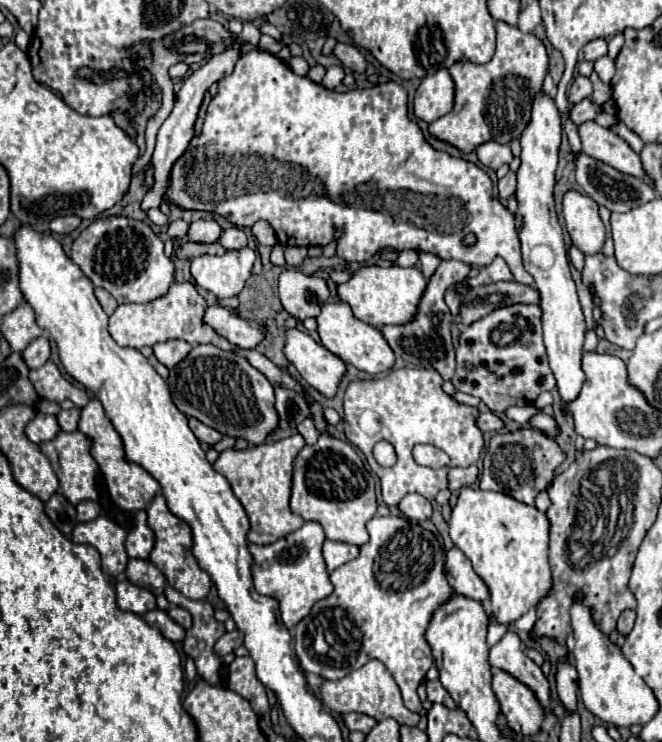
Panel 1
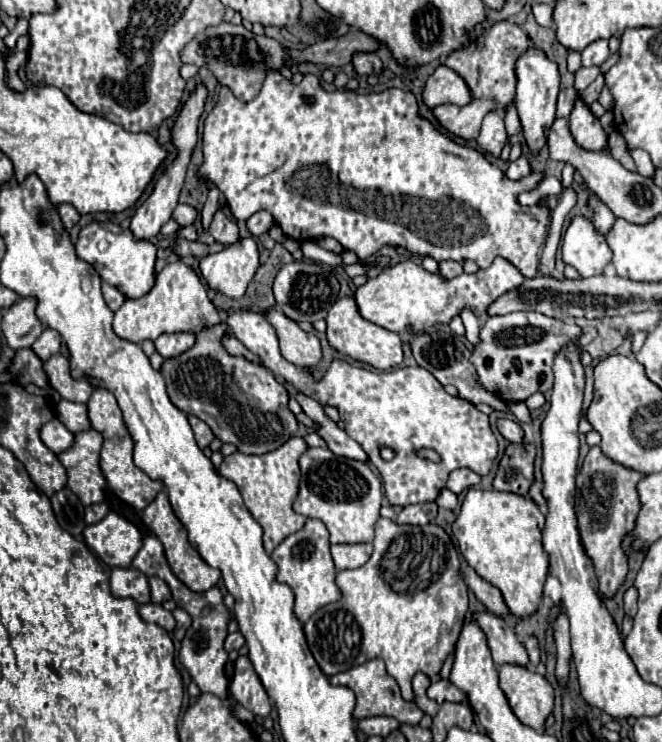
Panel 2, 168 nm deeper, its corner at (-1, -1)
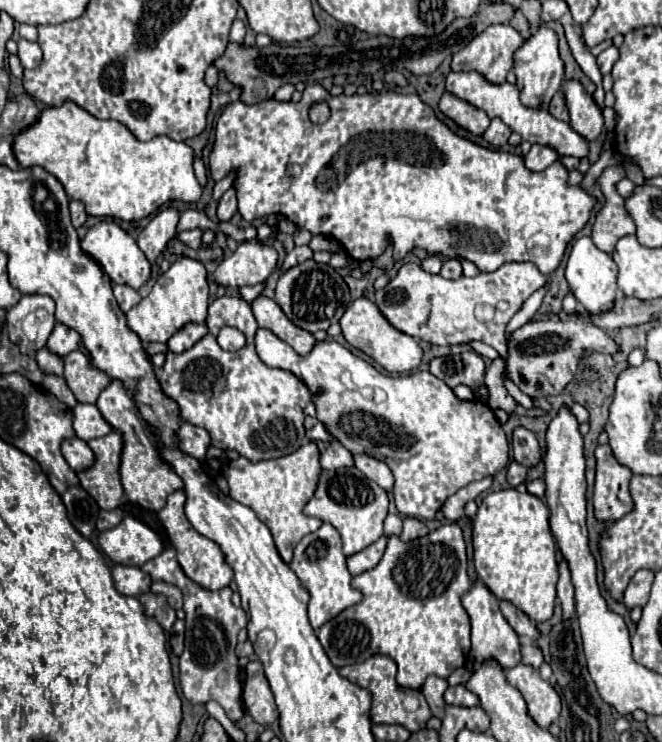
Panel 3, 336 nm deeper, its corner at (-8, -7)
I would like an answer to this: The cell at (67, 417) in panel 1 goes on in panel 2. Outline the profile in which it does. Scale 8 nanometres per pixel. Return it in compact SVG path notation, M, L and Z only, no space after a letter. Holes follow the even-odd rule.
M61 399L59 405L57 405L57 417L71 433L79 433L79 431L91 429L85 403L73 403L73 401Z

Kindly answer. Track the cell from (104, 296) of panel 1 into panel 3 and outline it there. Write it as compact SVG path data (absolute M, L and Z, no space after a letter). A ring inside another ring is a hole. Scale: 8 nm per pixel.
M112 285L112 291L114 291L114 297L116 297L116 301L118 301L118 305L120 305L120 309L124 313L130 311L130 307L134 307L134 305L140 303L138 291L134 291L128 285Z

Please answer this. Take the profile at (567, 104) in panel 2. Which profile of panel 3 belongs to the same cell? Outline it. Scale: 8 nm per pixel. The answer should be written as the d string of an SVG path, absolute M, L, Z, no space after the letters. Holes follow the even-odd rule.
M558 91L558 93L552 97L548 111L550 111L550 115L554 115L554 117L560 119L560 121L566 121L566 123L570 121L570 115L568 115L568 109L566 109L566 99L564 99L562 91Z

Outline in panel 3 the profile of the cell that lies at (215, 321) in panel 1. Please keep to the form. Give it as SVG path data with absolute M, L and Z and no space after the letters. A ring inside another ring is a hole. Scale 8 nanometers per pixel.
M270 329L256 331L258 357L274 369L294 373L310 389L316 405L316 417L326 423L334 439L350 453L368 453L384 461L394 473L394 503L402 515L416 519L434 519L444 501L458 489L484 477L496 477L508 465L508 441L494 417L494 411L480 401L460 401L452 389L430 371L414 371L400 377L378 373L372 365L352 355L336 341L320 341L306 357L298 357L294 349L278 339Z

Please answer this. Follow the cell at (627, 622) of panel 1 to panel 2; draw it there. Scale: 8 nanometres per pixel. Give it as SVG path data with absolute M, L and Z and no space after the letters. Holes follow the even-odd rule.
M629 587L623 595L623 603L625 603L625 613L635 617L637 613L637 589L635 587Z

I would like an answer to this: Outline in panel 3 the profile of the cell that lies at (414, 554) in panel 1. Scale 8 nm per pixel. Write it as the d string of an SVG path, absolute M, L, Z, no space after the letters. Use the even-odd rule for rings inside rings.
M458 523L440 525L436 531L410 543L390 535L380 563L352 579L352 587L362 593L362 601L324 623L318 631L318 641L336 669L362 663L374 655L386 655L398 665L398 685L406 689L420 689L428 675L446 679L466 661L470 651L470 617L462 607L462 595L470 591L470 585L472 583L466 571L466 543Z

